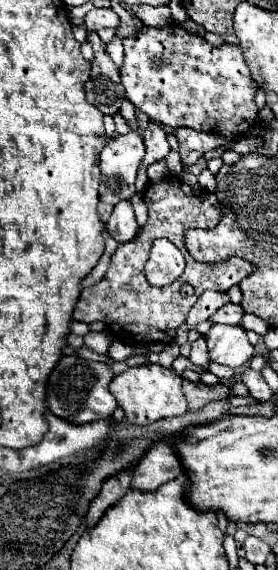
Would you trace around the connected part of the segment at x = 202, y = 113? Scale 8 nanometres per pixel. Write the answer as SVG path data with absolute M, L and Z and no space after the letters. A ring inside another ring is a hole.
M166 25L166 27L142 27L136 35L122 41L124 43L124 65L120 69L122 85L128 99L136 109L146 113L152 121L168 125L172 129L188 127L212 135L222 135L226 139L238 141L244 135L252 133L258 125L258 107L254 103L254 93L258 89L256 81L250 77L250 69L244 61L242 47L224 43L222 47L210 45L204 37L188 33L184 27Z

